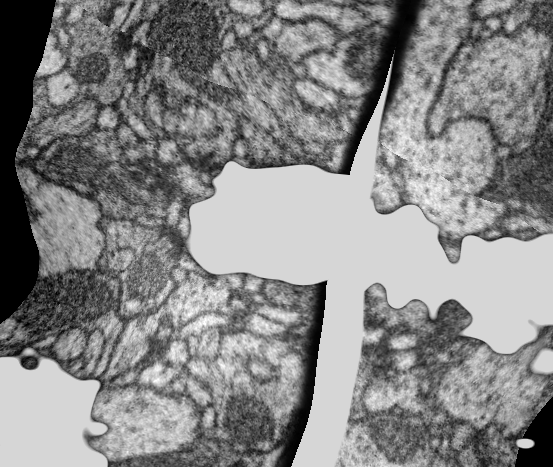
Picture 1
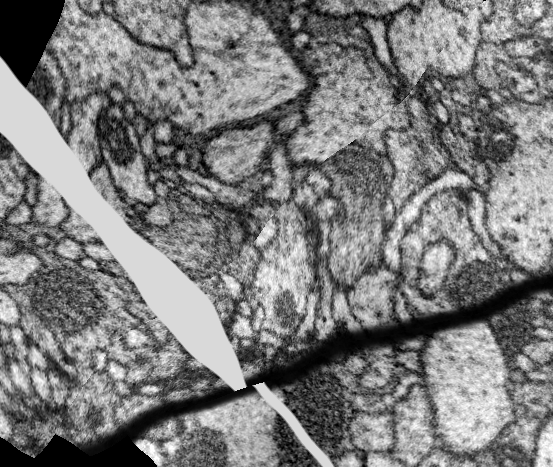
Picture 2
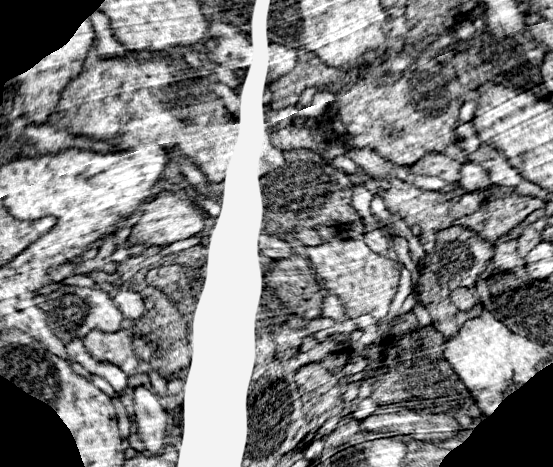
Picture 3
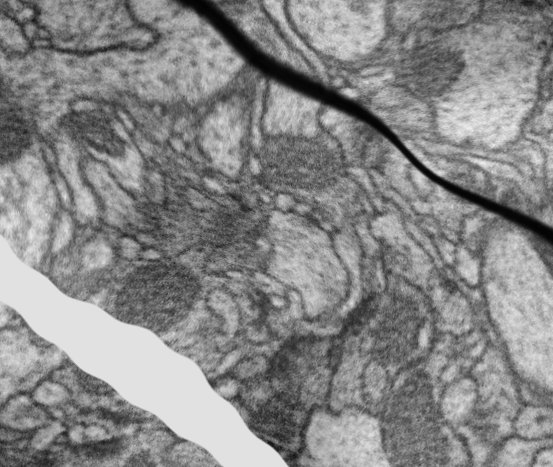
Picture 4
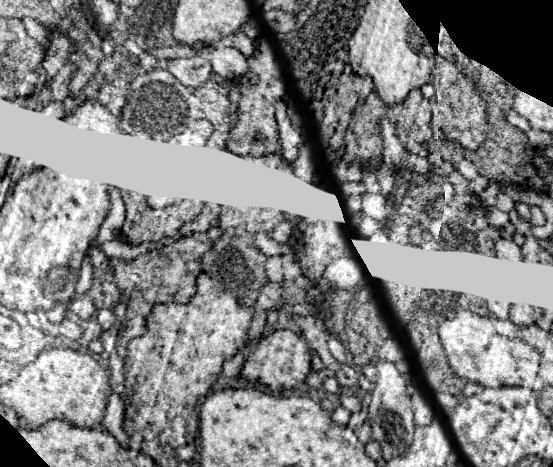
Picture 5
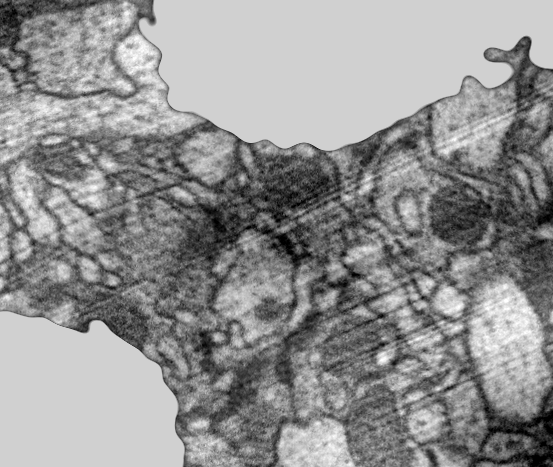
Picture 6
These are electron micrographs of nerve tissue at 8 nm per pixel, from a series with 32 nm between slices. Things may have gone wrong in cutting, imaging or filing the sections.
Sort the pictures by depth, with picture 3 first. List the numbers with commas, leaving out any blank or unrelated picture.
3, 1, 4, 6, 2, 5

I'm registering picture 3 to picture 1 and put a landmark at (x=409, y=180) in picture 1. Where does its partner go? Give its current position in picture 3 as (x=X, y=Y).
(x=125, y=212)

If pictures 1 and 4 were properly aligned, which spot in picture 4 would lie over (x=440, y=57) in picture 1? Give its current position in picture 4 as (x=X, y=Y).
(x=77, y=60)

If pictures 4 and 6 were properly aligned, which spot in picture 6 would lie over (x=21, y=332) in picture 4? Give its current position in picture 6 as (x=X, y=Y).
(x=18, y=295)

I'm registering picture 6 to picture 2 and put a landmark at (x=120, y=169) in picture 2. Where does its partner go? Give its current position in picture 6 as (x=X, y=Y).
(x=78, y=188)

